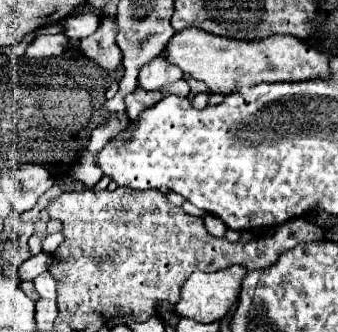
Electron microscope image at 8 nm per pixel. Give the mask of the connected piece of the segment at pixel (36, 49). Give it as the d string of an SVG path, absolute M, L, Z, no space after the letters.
M55 34L55 36L37 36L27 46L27 58L39 58L39 56L61 56L67 48L67 36Z

